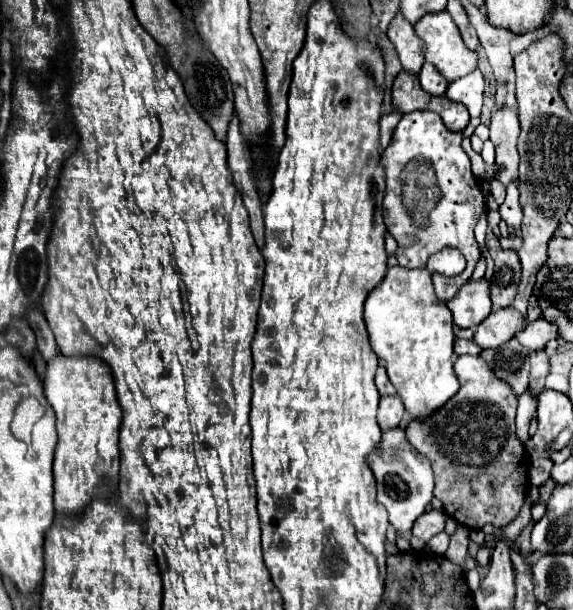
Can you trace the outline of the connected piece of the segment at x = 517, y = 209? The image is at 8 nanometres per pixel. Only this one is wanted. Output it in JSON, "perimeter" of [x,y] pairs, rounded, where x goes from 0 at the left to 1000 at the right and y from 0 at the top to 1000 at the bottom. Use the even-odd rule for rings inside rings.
{"perimeter":[[[892,298],[885,305],[885,325],[871,338],[871,348],[874,348],[874,357],[881,361],[881,367],[888,374],[899,374],[902,377],[909,370],[913,348],[909,348],[909,338],[906,338],[906,311],[902,311],[902,302],[899,298]]]}

